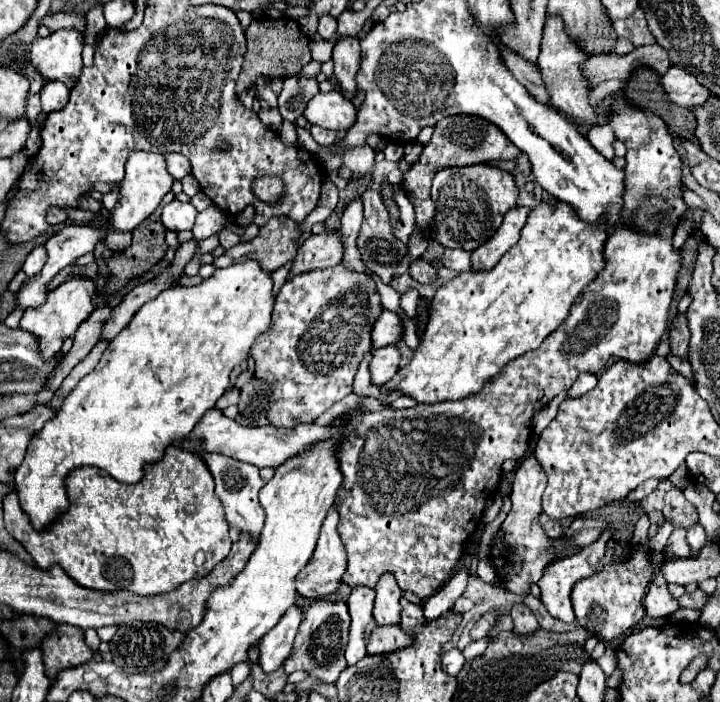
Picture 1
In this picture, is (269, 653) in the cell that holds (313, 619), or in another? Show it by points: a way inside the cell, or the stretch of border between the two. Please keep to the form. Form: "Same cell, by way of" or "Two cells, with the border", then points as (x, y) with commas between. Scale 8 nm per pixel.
Two cells, with the border (284, 665), (284, 662), (288, 659), (288, 656), (292, 651), (297, 631), (300, 629), (300, 624), (302, 623), (304, 617), (304, 611)

